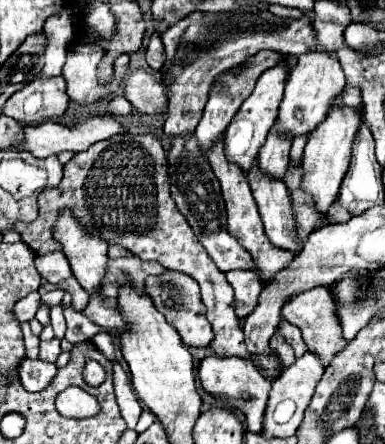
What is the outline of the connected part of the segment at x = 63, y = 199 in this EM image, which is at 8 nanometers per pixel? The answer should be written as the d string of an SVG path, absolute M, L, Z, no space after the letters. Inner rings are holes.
M118 134L92 144L86 152L74 154L64 166L60 186L46 188L38 196L38 218L30 224L18 222L16 232L36 254L56 252L62 246L52 238L52 224L64 208L70 208L82 224L88 224L92 232L98 232L110 244L120 244L142 260L154 260L168 270L178 270L192 276L200 284L202 302L208 308L206 316L214 330L210 348L218 358L246 358L248 352L240 320L234 312L232 286L228 286L224 272L218 270L204 246L198 242L186 218L176 210L168 186L166 154L160 140L152 134Z

